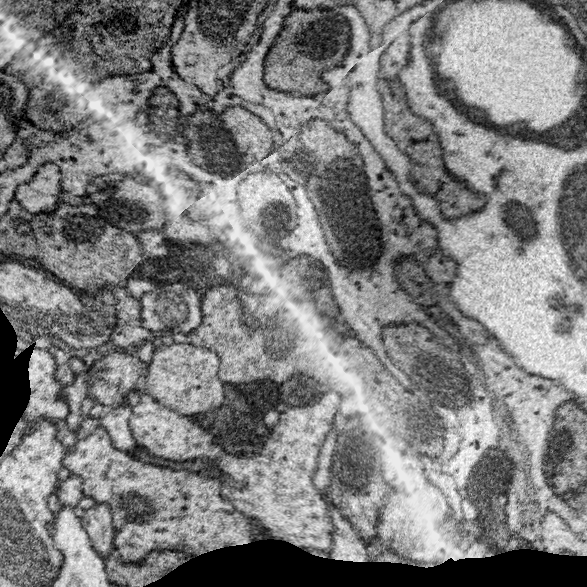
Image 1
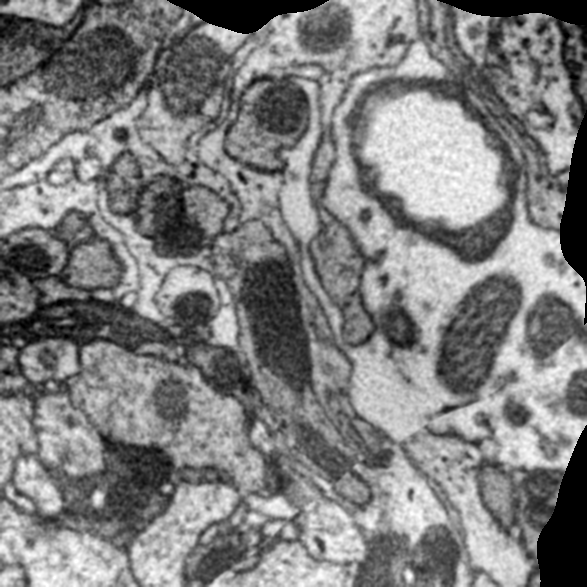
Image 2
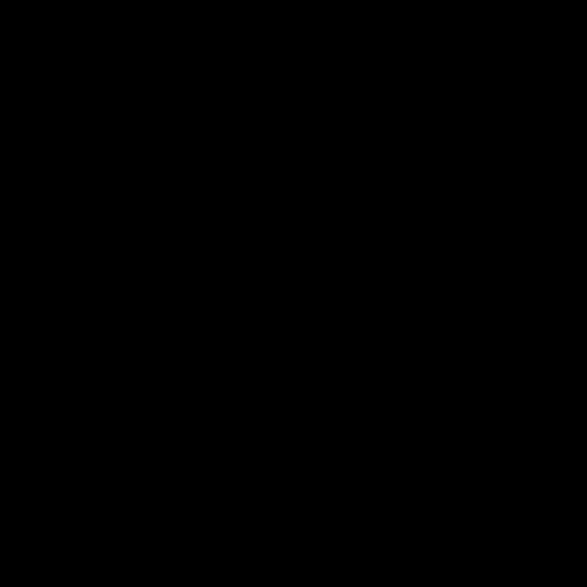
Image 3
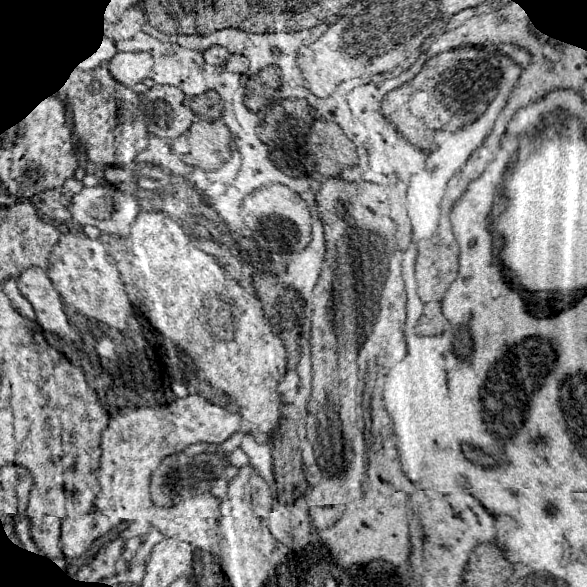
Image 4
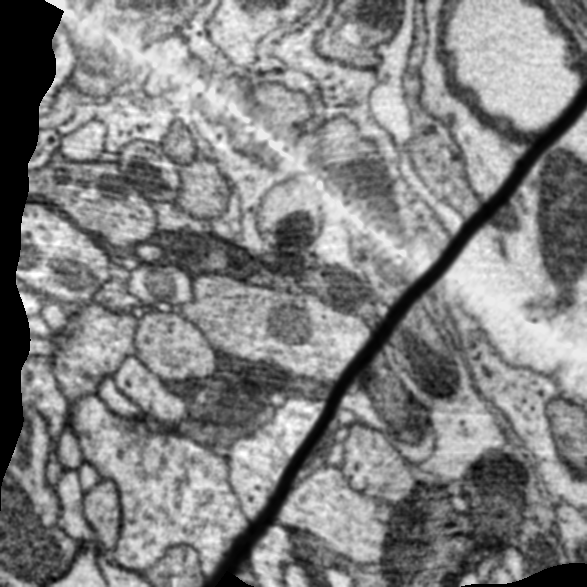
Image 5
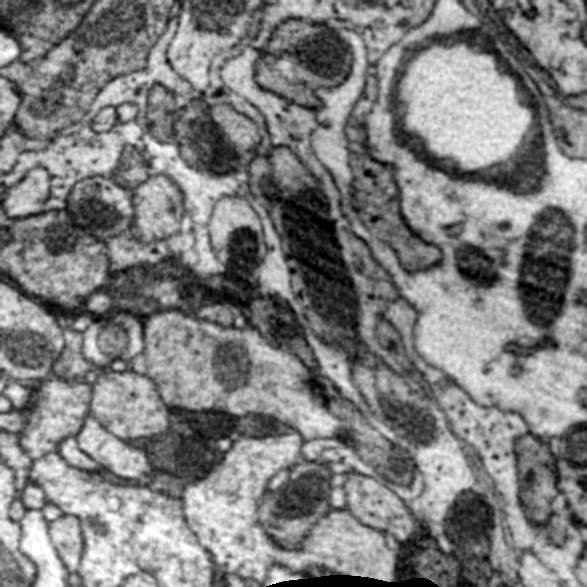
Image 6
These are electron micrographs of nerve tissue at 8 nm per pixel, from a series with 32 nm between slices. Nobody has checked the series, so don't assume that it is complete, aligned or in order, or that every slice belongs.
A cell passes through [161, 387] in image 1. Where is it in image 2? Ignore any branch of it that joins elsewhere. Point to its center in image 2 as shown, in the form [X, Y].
[66, 438]

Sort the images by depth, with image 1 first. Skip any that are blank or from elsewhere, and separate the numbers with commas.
1, 6, 5, 4, 2

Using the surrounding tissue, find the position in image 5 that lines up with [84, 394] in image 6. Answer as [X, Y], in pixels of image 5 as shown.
[127, 327]

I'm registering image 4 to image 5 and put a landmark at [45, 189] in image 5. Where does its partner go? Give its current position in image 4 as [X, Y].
[73, 92]

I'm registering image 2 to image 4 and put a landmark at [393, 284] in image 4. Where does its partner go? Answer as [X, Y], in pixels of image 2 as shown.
[306, 302]

